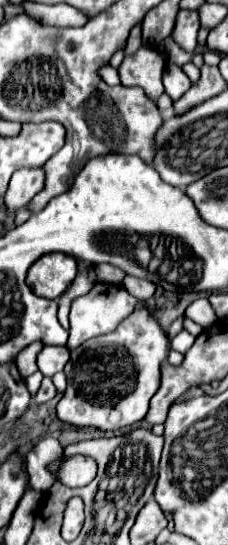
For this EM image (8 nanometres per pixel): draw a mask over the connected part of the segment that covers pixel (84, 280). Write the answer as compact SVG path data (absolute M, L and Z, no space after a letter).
M86 266L78 273L68 290L58 299L57 318L66 330L70 327L69 312L72 301L79 296L87 294L96 282L97 277L94 268L92 266Z

